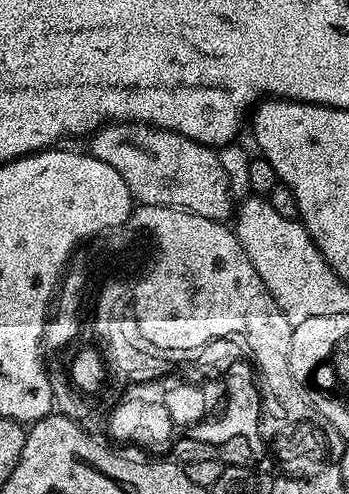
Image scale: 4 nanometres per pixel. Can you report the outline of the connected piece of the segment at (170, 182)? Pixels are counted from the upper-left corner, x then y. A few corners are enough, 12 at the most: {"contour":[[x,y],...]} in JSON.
{"contour":[[105,123],[87,151],[133,201],[221,222],[232,180],[215,147]]}

